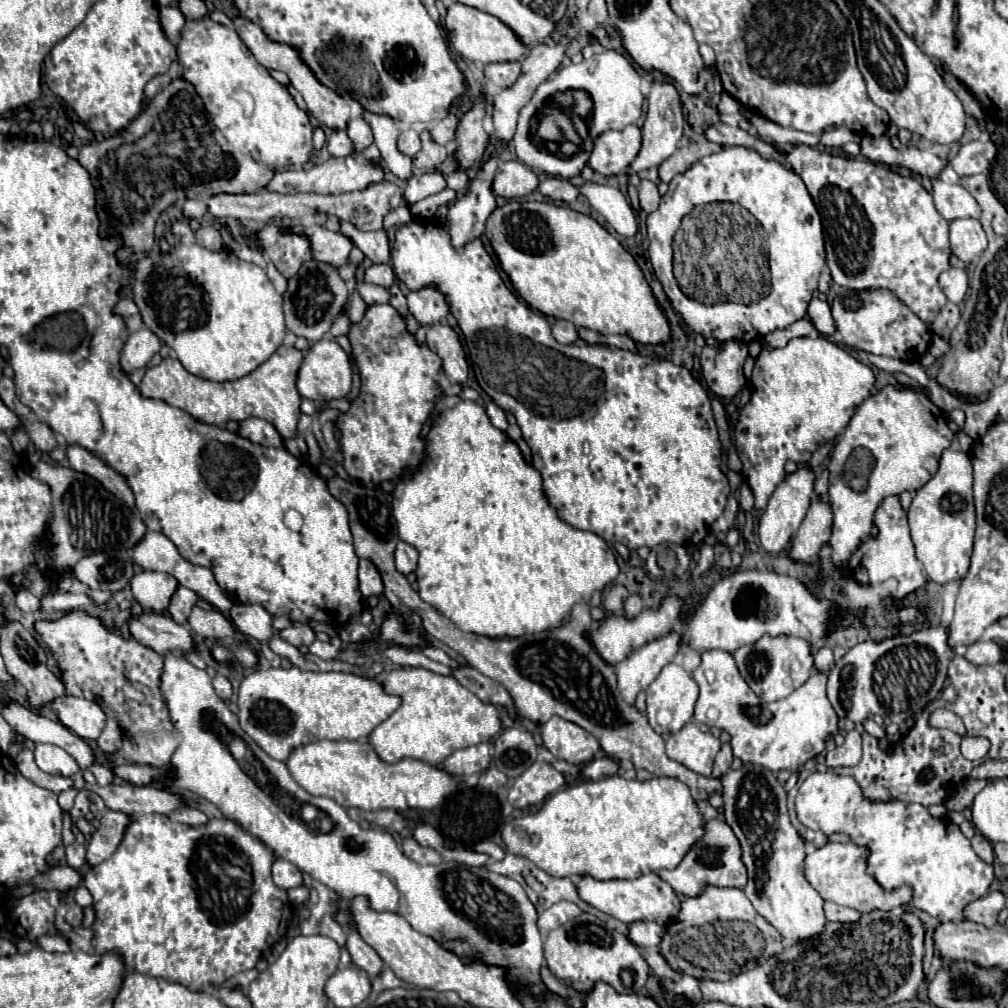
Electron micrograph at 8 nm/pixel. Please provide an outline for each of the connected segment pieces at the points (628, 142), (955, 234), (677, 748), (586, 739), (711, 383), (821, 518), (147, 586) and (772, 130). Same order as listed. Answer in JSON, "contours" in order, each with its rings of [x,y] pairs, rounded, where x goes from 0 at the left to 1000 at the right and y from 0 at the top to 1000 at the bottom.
{"contours":[[[[623,124],[615,130],[597,132],[587,148],[585,166],[597,174],[615,174],[625,166],[635,150],[637,130],[631,124]]],[[[946,217],[942,219],[942,247],[956,259],[964,261],[980,245],[978,231],[970,217]]],[[[683,717],[671,729],[661,731],[661,749],[688,767],[704,771],[714,739],[714,733],[704,725],[696,725],[690,717]]],[[[548,711],[544,717],[536,721],[538,739],[552,751],[569,759],[583,757],[595,745],[595,737],[591,741],[591,731],[556,711]]],[[[720,338],[712,348],[706,344],[696,346],[696,372],[708,392],[726,396],[734,386],[740,384],[742,376],[736,370],[740,354],[742,344],[732,338]]],[[[813,495],[804,499],[802,511],[788,531],[784,551],[788,555],[810,559],[812,547],[821,539],[825,529],[825,503]]],[[[141,566],[131,572],[131,590],[143,606],[163,606],[177,582],[177,576],[169,570],[155,566]]],[[[748,114],[744,120],[746,120],[746,124],[750,126],[750,130],[756,138],[766,140],[776,148],[784,146],[786,142],[798,142],[798,144],[804,144],[804,146],[812,144],[812,134],[790,130],[790,128],[778,128],[778,126],[770,124],[770,122],[754,116],[754,114]]]]}

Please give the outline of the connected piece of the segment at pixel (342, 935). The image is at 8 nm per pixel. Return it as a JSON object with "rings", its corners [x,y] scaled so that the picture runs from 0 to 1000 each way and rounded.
{"rings":[[[323,908],[323,910],[321,910],[321,914],[319,914],[319,918],[317,918],[317,926],[319,926],[319,928],[323,928],[323,930],[327,930],[327,932],[331,932],[337,939],[341,939],[341,938],[343,938],[345,922],[343,922],[341,918],[333,916],[331,908]]]}

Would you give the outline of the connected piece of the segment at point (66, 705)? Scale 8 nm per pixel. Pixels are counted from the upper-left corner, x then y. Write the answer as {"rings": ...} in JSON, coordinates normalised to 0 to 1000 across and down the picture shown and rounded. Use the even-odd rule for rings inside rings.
{"rings":[[[62,689],[54,693],[50,701],[56,705],[58,715],[83,735],[95,735],[105,721],[105,707],[95,695]]]}

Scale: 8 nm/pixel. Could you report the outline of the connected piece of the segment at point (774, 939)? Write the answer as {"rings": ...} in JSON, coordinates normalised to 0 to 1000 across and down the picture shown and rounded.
{"rings":[[[704,878],[694,888],[677,892],[671,912],[657,928],[655,945],[671,965],[681,965],[692,973],[724,973],[732,965],[772,947],[778,939],[772,924],[748,904],[736,882]]]}

